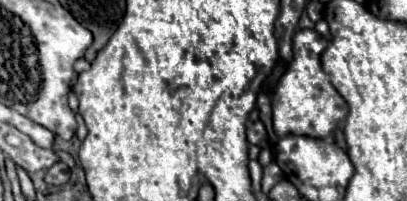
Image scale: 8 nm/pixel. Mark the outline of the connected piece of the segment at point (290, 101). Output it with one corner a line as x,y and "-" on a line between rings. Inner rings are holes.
298,30
292,40
292,52
294,58
286,70
286,74
280,78
274,96
271,98
272,122
276,136
288,136
288,134
300,134
300,136
312,136
312,138
324,138
328,136
340,120
348,116
348,104
346,100
336,92
328,76
324,74
320,66
320,54
328,46
328,40
318,34
316,30

